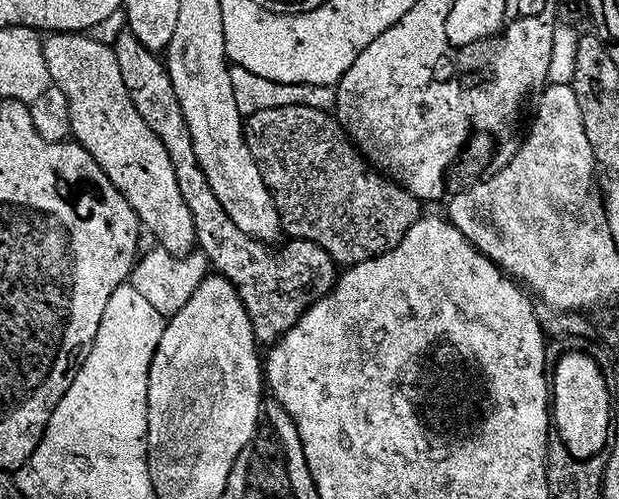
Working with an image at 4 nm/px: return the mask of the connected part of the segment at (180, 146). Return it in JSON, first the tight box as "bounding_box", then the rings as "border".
{"bounding_box":[113,30,233,242],"border":[[[125,30],[117,42],[114,41],[113,47],[121,69],[121,78],[125,81],[125,88],[129,91],[137,112],[169,150],[178,185],[181,186],[182,197],[185,198],[186,205],[189,206],[194,216],[196,241],[199,242],[203,238],[203,228],[227,228],[227,224],[233,224],[233,220],[225,213],[221,202],[217,201],[212,187],[208,184],[208,179],[205,178],[204,171],[199,166],[192,135],[189,133],[184,111],[181,110],[176,88],[173,86],[166,65],[156,53],[143,46],[129,30]]]}

